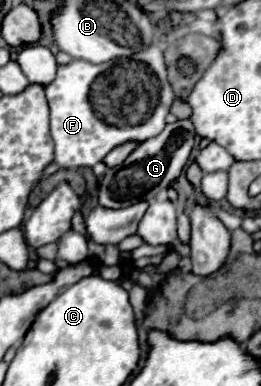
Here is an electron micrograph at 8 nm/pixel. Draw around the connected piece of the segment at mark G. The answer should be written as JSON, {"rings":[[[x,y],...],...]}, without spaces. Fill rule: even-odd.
{"rings":[[[178,120],[174,124],[166,124],[166,128],[144,142],[140,142],[134,152],[124,160],[122,166],[108,168],[98,182],[98,202],[104,208],[112,208],[116,202],[134,204],[140,200],[154,200],[162,190],[166,190],[182,172],[184,164],[194,146],[194,126],[190,120]]]}

